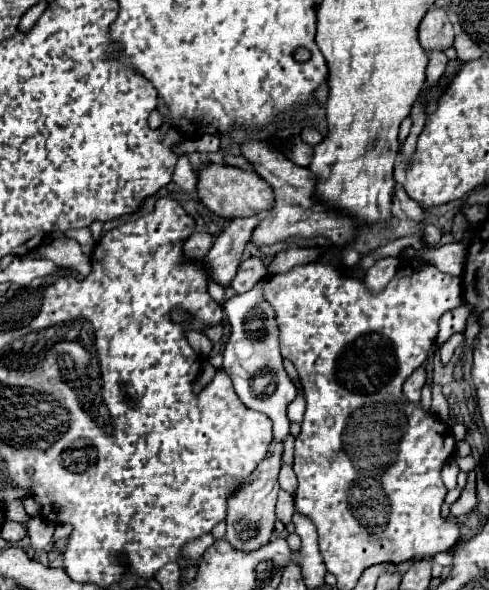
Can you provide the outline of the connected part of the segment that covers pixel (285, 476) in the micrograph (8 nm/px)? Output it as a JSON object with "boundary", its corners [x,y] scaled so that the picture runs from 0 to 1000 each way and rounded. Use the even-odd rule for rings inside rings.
{"boundary":[[[579,785],[575,788],[575,802],[571,802],[571,822],[575,822],[575,829],[583,829],[587,836],[603,836],[603,825],[607,825],[607,808],[599,805],[599,792],[595,788],[587,788],[587,785]]]}

